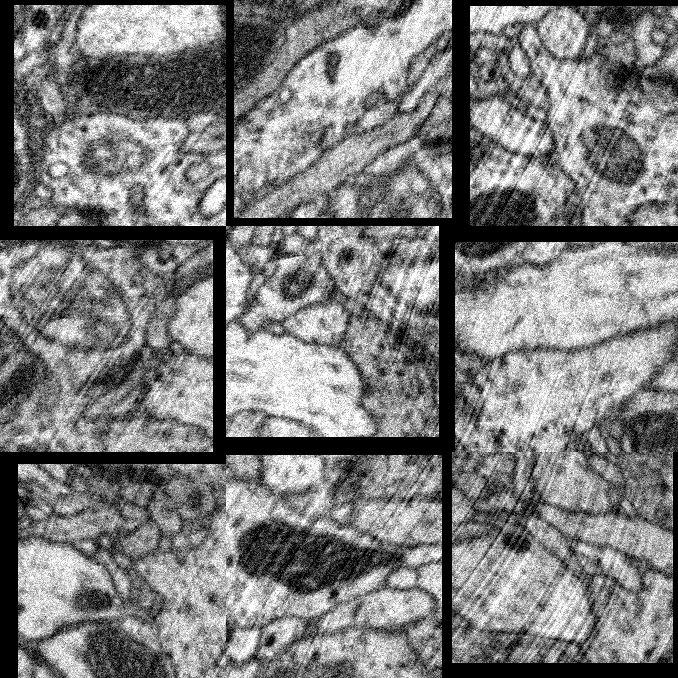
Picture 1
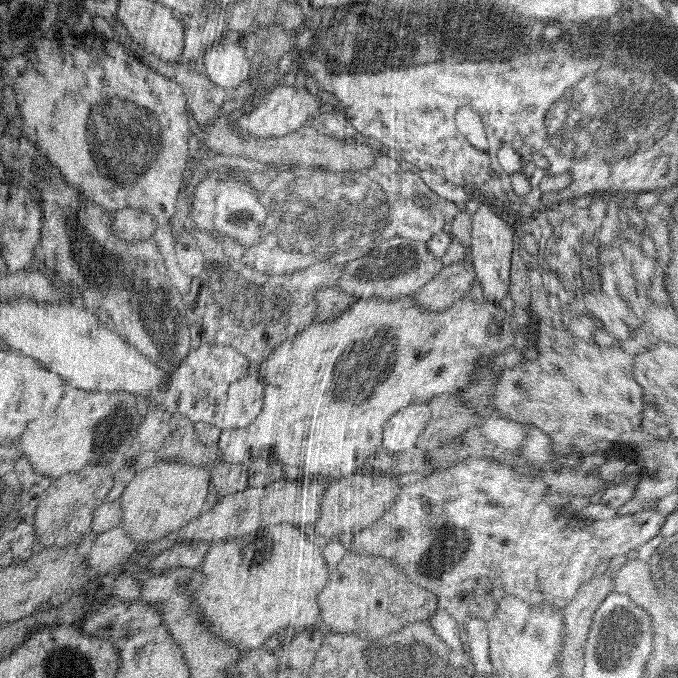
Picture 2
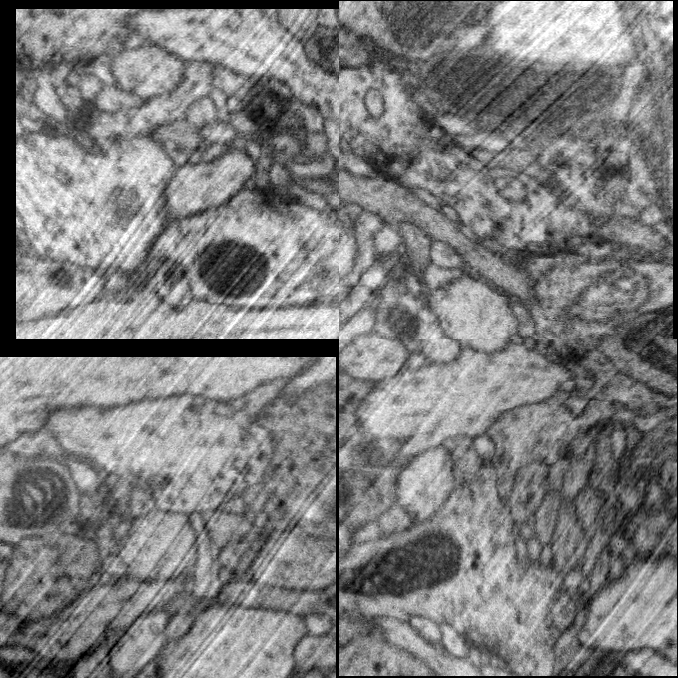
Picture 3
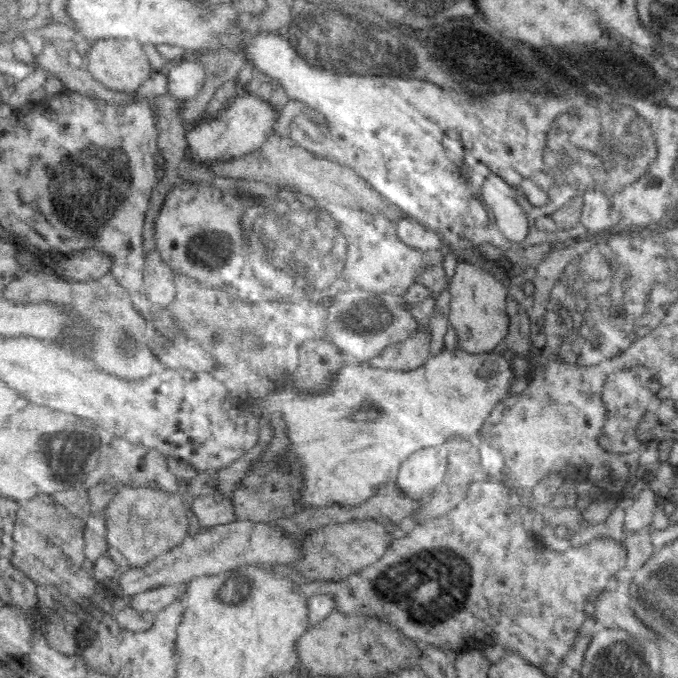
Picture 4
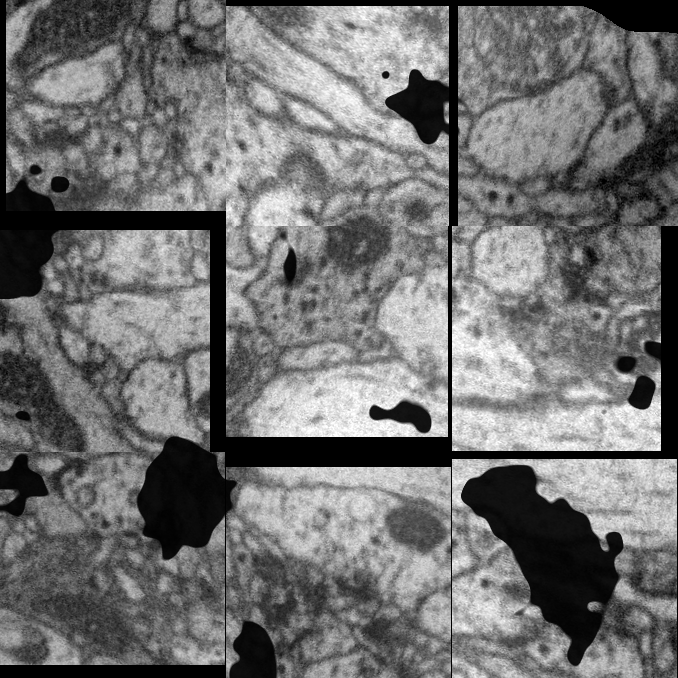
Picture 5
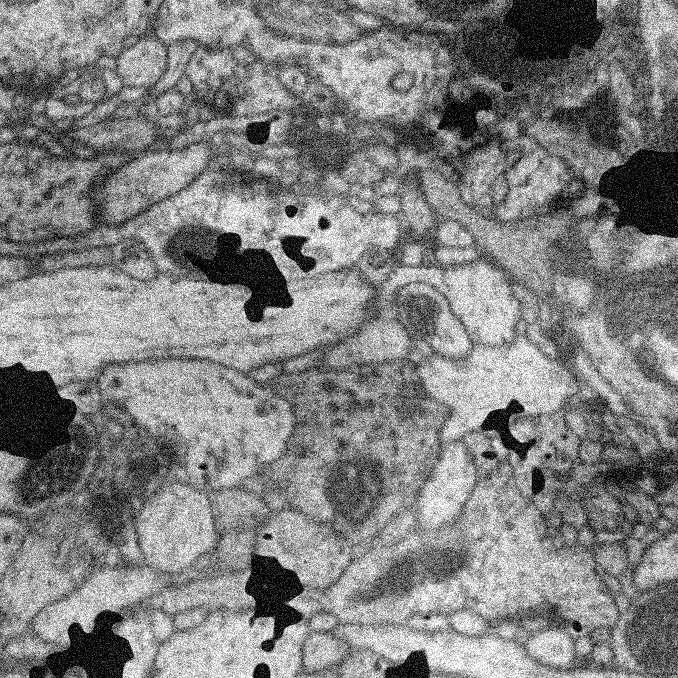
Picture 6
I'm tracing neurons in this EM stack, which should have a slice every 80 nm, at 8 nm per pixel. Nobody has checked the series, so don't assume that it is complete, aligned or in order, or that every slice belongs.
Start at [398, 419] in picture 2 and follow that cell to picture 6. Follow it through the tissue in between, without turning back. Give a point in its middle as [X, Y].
[452, 478]

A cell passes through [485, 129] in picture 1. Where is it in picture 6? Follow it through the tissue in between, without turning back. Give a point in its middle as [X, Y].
[149, 178]

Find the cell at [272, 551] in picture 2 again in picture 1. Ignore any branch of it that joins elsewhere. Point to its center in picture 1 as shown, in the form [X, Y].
[507, 582]

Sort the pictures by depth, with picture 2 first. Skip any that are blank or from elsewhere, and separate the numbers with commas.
2, 4, 1, 3, 6, 5

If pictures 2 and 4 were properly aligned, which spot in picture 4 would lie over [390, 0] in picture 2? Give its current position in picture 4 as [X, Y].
[379, 7]

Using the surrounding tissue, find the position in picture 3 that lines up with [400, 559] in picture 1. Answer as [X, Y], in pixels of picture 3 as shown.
[325, 599]

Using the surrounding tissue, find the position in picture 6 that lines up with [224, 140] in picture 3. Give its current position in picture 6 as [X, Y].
[191, 125]

